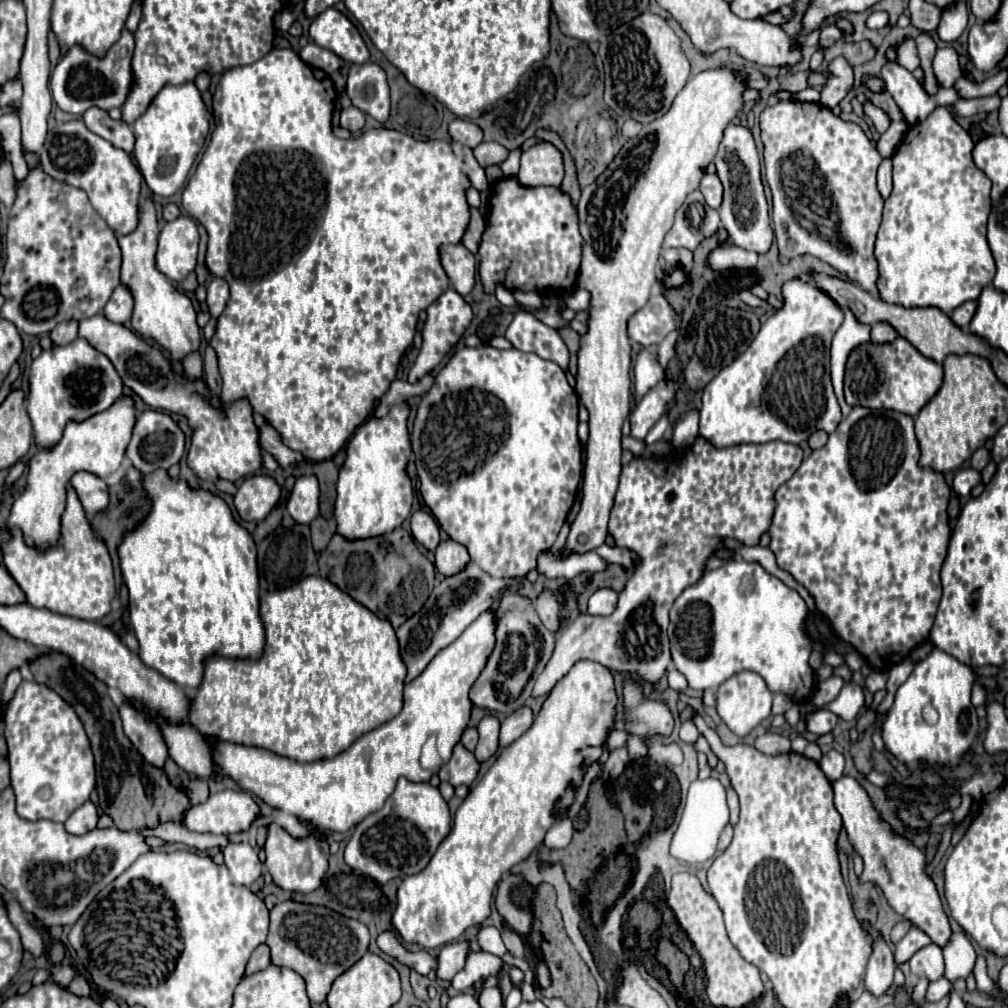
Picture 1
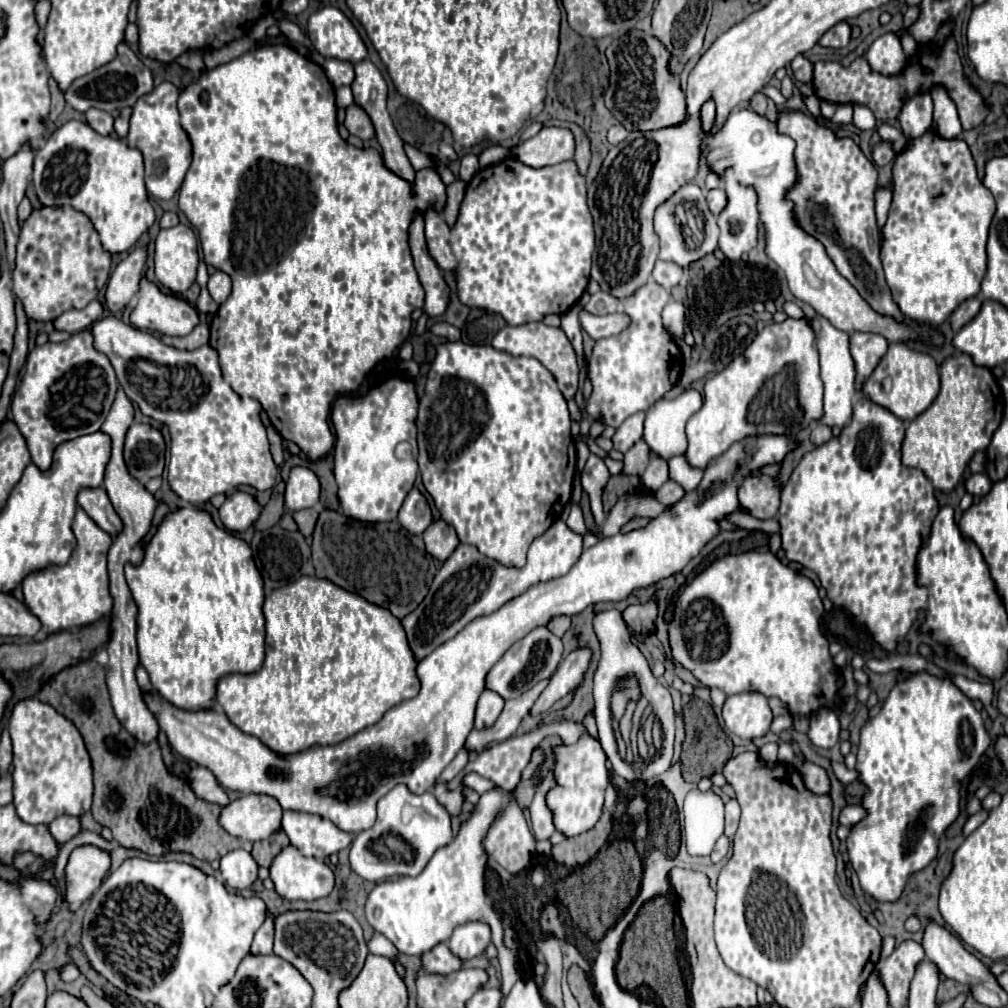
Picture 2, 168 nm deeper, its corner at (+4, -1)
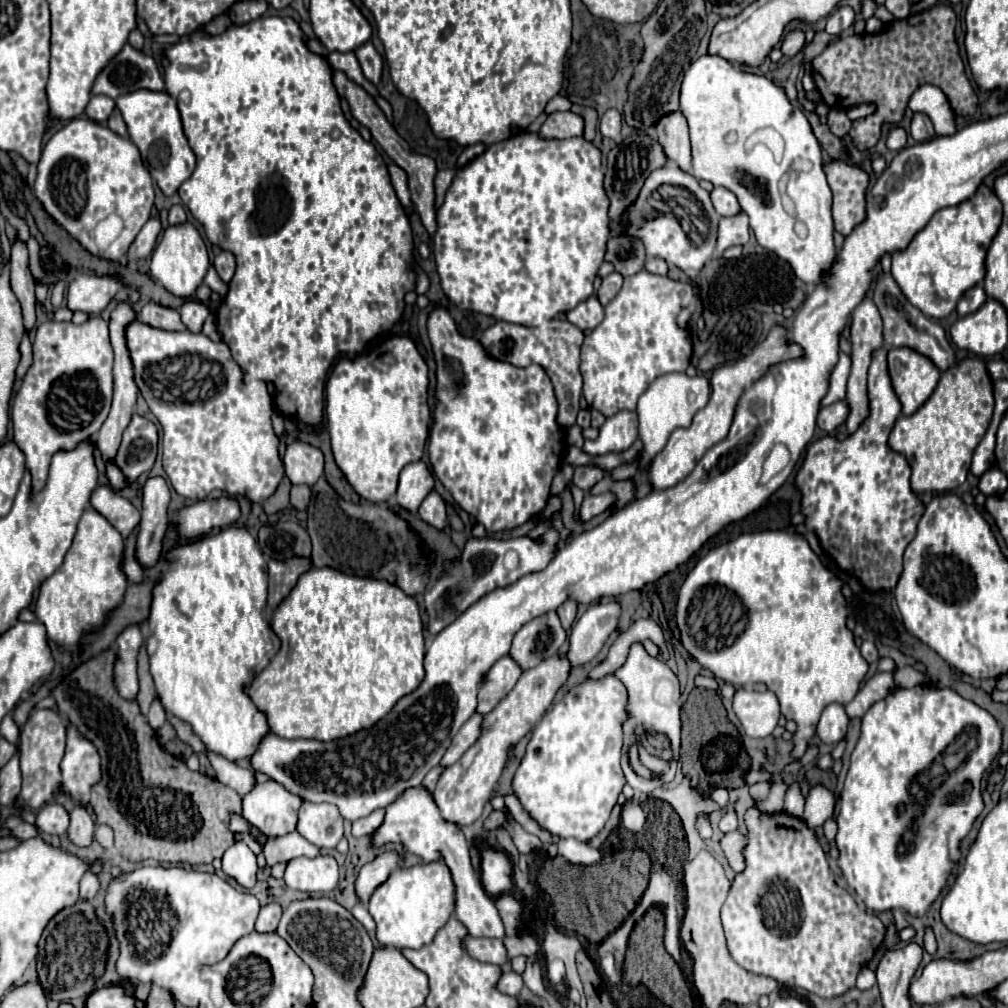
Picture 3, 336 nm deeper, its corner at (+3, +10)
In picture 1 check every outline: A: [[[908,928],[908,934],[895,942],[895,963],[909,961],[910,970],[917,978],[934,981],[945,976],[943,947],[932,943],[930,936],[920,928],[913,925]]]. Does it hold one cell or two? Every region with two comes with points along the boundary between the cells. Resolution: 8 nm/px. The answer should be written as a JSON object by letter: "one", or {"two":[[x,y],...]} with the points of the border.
{"A":{"two":[[931,943],[923,945],[910,957],[909,961]]}}

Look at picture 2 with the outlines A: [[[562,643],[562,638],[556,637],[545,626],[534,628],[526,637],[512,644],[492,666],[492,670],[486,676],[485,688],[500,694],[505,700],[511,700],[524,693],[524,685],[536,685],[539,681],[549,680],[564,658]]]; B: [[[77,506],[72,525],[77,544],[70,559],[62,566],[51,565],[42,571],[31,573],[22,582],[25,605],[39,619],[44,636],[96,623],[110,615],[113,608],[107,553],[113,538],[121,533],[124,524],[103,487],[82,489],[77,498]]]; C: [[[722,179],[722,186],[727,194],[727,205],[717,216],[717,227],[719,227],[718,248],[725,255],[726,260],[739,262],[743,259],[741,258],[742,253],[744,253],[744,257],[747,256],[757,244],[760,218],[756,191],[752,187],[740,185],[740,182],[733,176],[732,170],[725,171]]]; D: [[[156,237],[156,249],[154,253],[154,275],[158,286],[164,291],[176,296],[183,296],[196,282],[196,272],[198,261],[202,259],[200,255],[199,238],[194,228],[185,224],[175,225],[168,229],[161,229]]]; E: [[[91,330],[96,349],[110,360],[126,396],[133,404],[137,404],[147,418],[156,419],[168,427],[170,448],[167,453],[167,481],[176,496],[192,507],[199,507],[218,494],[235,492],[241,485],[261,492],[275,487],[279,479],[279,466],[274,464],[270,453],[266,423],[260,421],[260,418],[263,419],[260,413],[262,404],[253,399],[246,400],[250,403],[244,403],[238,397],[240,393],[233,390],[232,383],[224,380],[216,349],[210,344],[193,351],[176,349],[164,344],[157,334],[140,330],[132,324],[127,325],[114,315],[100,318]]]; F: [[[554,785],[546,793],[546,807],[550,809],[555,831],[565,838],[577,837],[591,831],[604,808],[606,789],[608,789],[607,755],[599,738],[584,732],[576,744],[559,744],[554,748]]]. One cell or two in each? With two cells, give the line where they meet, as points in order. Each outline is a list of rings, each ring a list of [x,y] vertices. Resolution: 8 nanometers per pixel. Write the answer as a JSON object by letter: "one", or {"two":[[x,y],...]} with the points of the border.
{"A":"one","B":{"two":[[78,507],[96,523],[113,537]]},"C":"one","D":"one","E":"one","F":"one"}

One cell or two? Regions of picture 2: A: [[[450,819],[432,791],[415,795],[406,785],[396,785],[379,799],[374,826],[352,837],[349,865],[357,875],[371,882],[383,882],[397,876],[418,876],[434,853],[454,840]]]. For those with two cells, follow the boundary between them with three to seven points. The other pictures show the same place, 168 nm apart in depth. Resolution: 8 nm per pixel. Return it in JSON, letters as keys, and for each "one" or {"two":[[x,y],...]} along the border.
{"A":"one"}

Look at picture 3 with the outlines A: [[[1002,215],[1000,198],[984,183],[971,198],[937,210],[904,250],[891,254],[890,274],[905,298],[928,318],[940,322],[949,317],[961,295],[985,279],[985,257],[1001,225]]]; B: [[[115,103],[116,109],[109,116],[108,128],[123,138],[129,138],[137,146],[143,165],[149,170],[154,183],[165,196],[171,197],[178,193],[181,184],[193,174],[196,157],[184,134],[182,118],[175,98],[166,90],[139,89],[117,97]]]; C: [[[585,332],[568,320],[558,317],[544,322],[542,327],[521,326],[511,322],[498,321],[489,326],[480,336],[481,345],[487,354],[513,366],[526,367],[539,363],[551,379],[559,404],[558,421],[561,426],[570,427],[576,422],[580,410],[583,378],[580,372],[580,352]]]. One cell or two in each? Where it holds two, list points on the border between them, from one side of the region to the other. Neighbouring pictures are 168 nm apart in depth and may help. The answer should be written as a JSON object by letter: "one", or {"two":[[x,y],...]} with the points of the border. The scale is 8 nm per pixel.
{"A":"one","B":{"two":[[116,109],[121,114],[128,137]]},"C":"one"}

